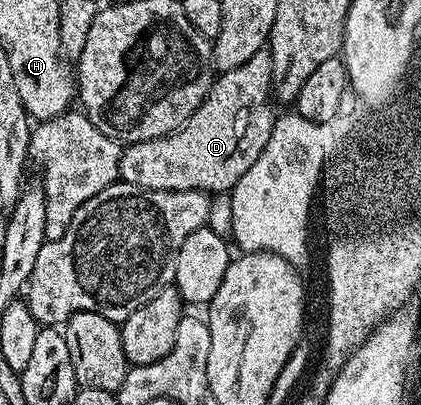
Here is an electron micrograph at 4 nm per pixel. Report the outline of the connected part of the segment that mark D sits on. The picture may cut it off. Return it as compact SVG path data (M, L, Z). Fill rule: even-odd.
M264 50L253 54L253 58L249 58L249 62L245 62L241 66L237 66L228 72L219 72L215 80L211 83L209 94L205 98L205 102L201 102L201 106L197 106L197 110L190 116L186 122L180 126L175 132L170 132L168 136L161 138L153 138L152 140L142 140L136 144L128 144L123 148L121 154L121 162L119 163L119 180L125 184L132 184L138 188L145 190L157 190L158 192L205 192L208 194L216 194L221 192L230 193L236 182L257 158L260 157L261 152L265 149L266 143L269 142L270 132L274 128L277 117L276 110L271 109L273 105L273 85L271 79L273 78L273 62L271 61L270 51Z

